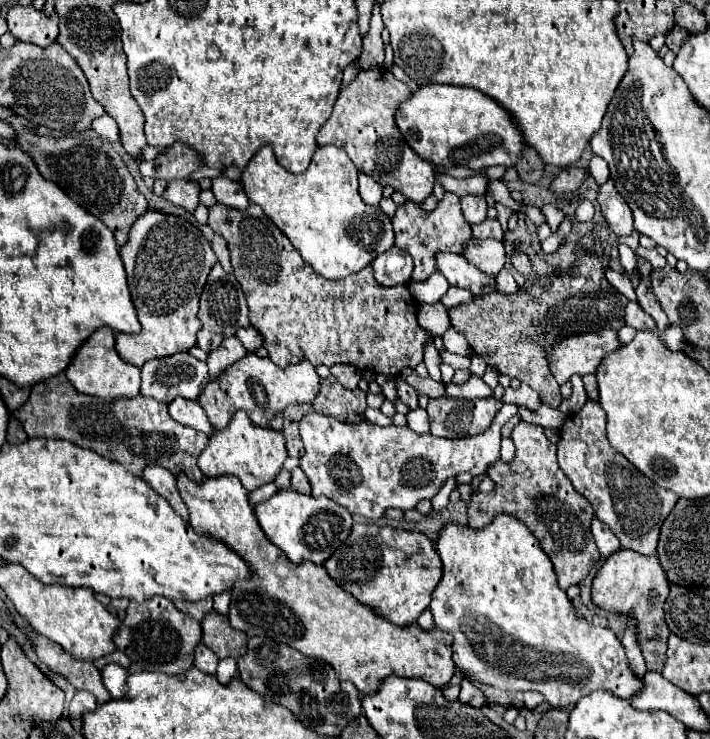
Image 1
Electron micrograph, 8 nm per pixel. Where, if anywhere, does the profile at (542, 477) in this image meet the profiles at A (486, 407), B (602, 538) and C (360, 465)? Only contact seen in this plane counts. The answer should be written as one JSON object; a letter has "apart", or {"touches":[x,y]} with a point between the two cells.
{"A":"apart","B":{"touches":[593,538]},"C":{"touches":[492,465]}}

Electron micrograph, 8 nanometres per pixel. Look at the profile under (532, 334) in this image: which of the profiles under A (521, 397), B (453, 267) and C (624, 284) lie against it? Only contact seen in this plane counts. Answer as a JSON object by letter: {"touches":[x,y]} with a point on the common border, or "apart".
{"A":{"touches":[534,390]},"B":{"touches":[486,294]},"C":{"touches":[614,287]}}

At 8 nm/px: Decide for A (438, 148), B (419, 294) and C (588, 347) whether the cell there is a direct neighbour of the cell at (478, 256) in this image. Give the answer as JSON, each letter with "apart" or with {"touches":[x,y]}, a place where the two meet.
{"A":"apart","B":"apart","C":"apart"}

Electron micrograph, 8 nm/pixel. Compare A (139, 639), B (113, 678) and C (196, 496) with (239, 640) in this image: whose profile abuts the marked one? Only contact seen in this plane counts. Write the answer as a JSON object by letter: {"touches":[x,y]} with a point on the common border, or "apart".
{"A":{"touches":[202,631]},"B":"apart","C":{"touches":[236,628]}}

